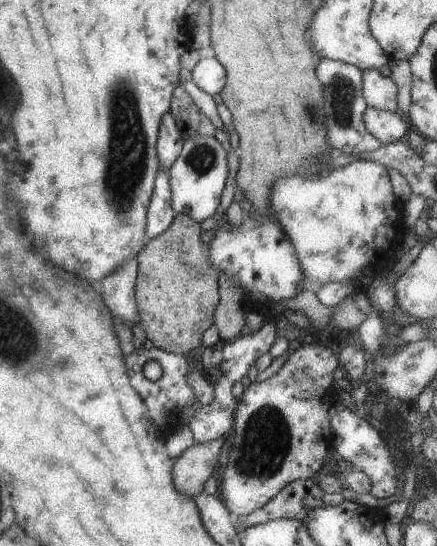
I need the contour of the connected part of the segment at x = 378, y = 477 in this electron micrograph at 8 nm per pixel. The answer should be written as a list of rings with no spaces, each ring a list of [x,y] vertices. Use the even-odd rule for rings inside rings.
[[[338,401],[328,409],[328,420],[332,434],[329,439],[330,448],[334,449],[342,460],[350,462],[352,469],[364,472],[370,478],[372,486],[368,493],[376,499],[387,498],[393,493],[398,493],[396,466],[380,432],[374,430],[374,426],[371,426],[363,417],[351,412]]]

